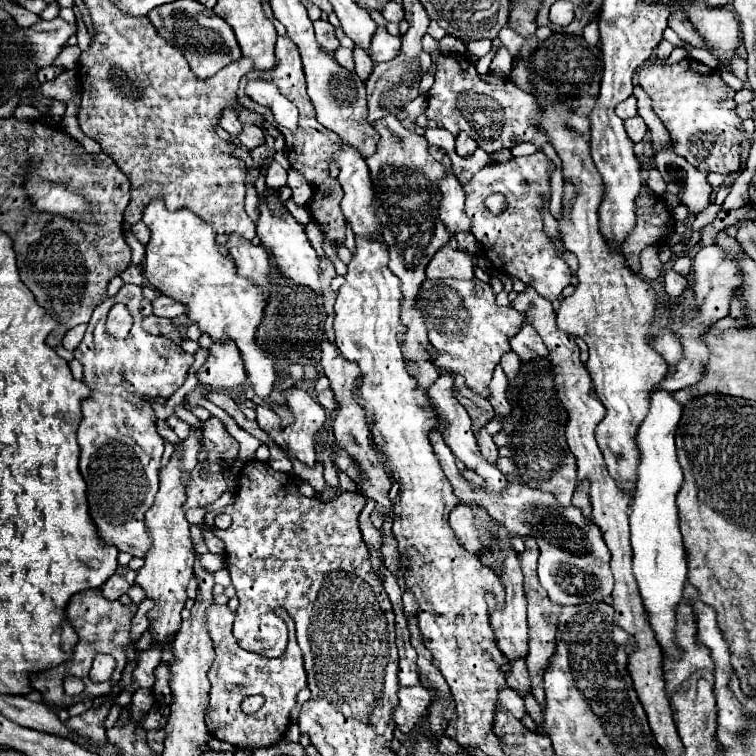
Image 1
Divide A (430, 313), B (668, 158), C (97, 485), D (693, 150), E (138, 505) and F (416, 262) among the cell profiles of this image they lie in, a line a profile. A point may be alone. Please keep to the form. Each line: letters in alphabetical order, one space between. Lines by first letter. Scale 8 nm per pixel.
A
B
C E
D
F

